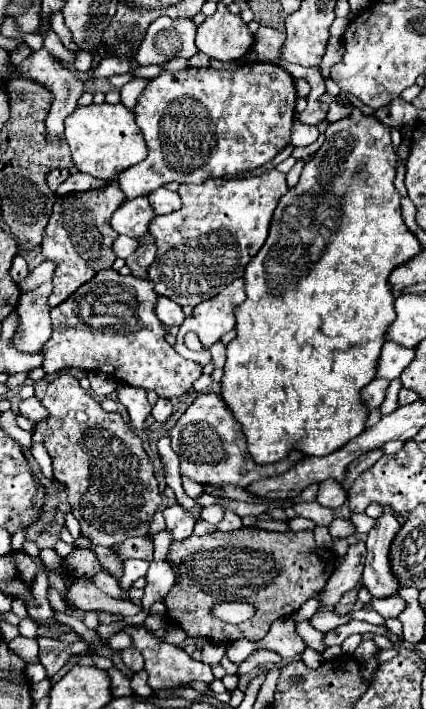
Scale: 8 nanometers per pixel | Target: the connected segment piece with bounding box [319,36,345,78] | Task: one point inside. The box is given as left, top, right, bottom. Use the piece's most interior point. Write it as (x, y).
(335, 49)

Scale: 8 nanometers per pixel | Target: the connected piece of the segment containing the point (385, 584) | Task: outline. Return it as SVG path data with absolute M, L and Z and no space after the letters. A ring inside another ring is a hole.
M383 508L385 516L381 516L375 524L375 528L367 534L367 562L365 562L365 570L363 570L363 584L365 588L371 592L373 598L389 598L395 596L399 592L399 582L391 572L391 564L389 564L389 546L397 534L397 530L401 528L399 522L393 516L391 508Z

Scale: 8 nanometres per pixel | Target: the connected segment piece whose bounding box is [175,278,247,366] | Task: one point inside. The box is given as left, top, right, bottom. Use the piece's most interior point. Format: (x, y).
(212, 318)

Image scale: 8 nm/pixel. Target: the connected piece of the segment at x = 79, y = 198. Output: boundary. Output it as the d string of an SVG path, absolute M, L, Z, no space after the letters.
M113 180L107 188L89 190L89 192L73 192L67 196L59 196L53 206L53 216L45 228L41 250L47 260L57 262L57 270L53 276L53 294L49 296L51 308L65 302L79 286L89 282L97 272L111 268L115 262L113 242L117 240L117 232L111 228L109 220L113 212L125 202L125 194L119 184Z

